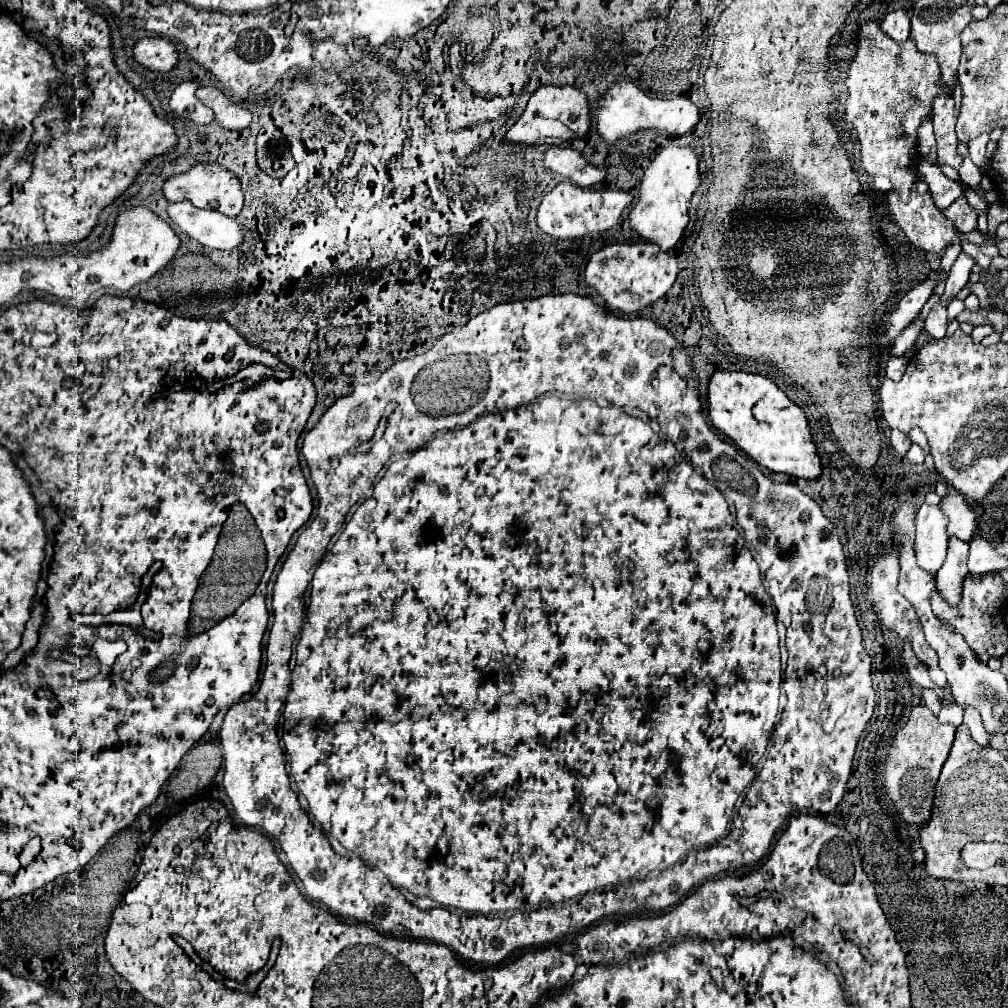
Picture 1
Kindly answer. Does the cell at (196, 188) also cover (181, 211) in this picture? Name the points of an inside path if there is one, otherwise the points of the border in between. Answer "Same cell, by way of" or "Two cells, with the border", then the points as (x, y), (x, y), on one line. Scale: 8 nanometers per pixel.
Two cells, with the border (168, 202), (191, 201), (192, 205), (196, 206), (197, 208), (216, 210), (217, 212), (224, 214), (225, 216), (230, 216), (231, 218), (234, 218)

